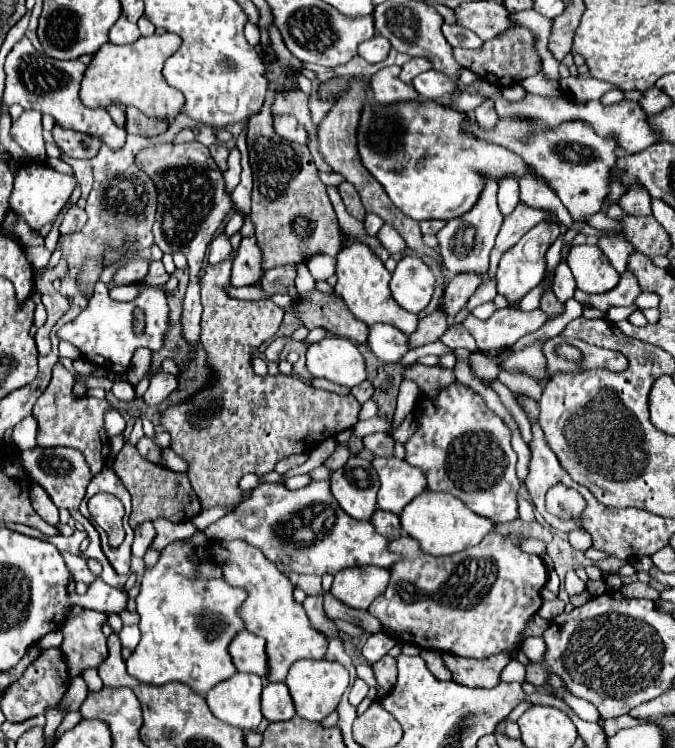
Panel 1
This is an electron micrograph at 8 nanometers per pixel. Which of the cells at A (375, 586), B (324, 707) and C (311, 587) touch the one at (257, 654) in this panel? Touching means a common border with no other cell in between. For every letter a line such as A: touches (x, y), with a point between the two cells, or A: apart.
A: apart
B: apart
C: apart

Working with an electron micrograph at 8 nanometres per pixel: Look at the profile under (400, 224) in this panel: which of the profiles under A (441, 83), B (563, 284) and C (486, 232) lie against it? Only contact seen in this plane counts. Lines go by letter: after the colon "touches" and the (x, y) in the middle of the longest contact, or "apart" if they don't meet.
A: apart
B: apart
C: touches (441, 256)

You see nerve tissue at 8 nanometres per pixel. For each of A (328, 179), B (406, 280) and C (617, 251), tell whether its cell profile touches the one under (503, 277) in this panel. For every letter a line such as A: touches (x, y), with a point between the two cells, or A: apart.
A: apart
B: apart
C: apart

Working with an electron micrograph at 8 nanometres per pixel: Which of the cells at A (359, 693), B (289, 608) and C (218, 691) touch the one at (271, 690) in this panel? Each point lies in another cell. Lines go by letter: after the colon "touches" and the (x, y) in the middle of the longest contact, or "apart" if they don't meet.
A: apart
B: touches (274, 681)
C: touches (260, 702)

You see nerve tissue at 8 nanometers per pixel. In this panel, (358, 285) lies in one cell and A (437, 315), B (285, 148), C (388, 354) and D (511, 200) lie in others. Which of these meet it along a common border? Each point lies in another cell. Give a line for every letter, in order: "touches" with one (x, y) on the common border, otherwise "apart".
A: touches (416, 327)
B: touches (343, 248)
C: touches (390, 325)
D: apart

